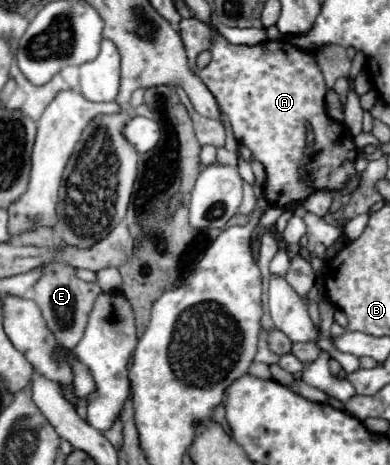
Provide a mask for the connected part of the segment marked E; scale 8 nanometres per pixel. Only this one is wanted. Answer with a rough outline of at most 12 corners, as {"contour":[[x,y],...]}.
{"contour":[[67,264],[43,266],[33,300],[55,338],[73,350],[87,326],[95,282]]}

